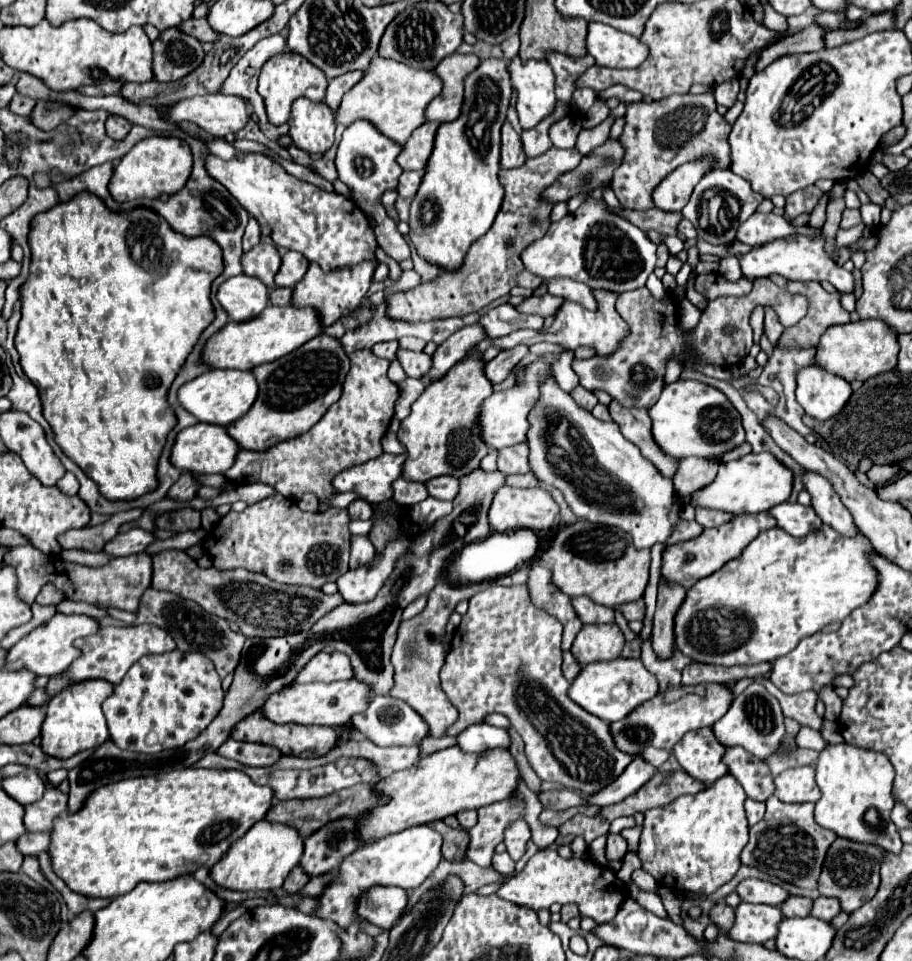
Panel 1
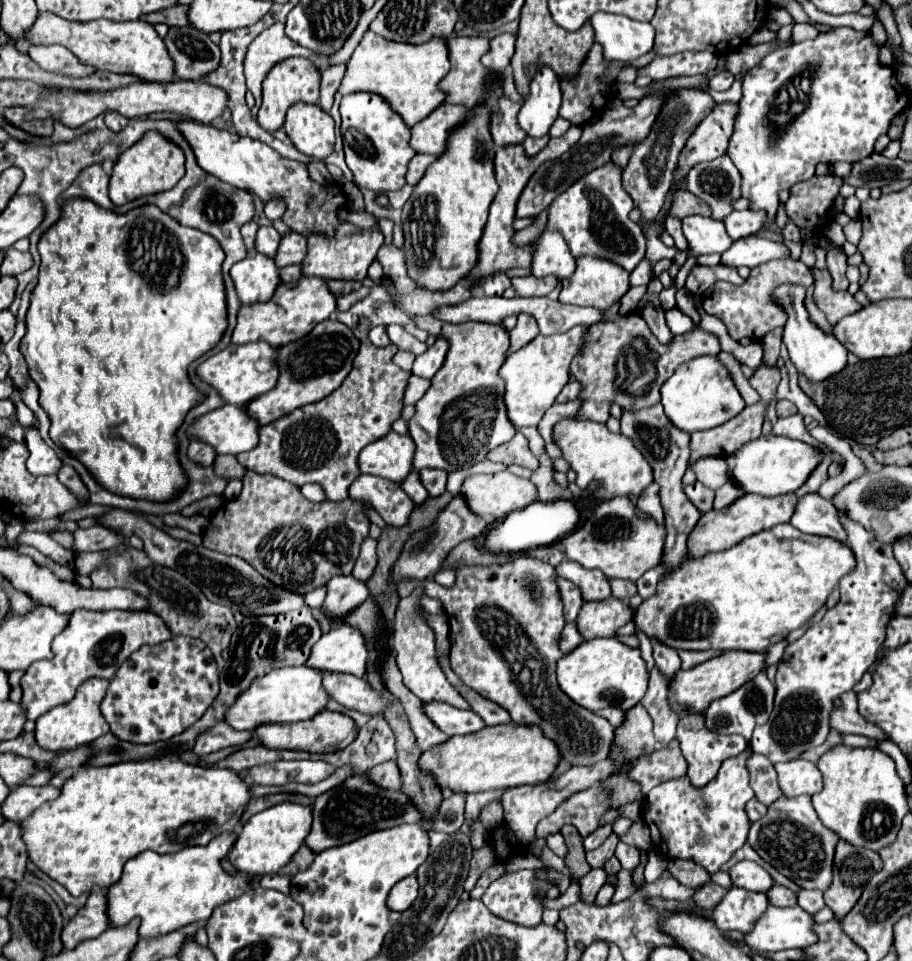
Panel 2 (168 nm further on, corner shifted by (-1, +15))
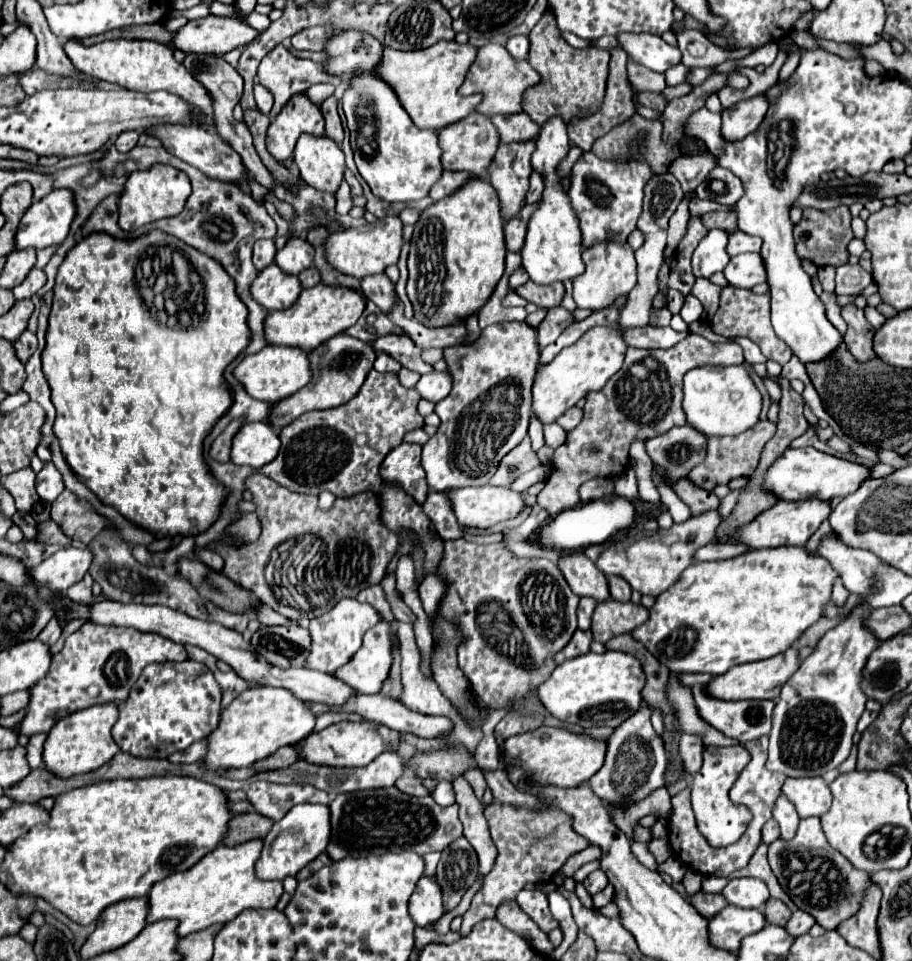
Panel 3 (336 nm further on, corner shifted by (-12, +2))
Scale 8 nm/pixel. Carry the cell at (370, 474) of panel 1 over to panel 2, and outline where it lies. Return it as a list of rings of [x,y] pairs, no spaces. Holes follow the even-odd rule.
[[[389,432],[381,440],[361,450],[359,454],[361,474],[373,474],[401,484],[413,470],[413,452],[415,444],[411,436]]]

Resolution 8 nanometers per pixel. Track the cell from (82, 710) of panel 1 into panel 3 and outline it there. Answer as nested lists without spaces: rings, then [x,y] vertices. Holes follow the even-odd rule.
[[[114,701],[106,705],[92,705],[90,709],[82,709],[78,713],[72,713],[70,717],[64,717],[50,729],[48,739],[44,743],[44,763],[52,773],[58,773],[58,777],[72,777],[74,773],[88,773],[90,769],[102,767],[110,757],[114,757],[120,747],[110,735],[112,725],[118,719],[118,705]]]

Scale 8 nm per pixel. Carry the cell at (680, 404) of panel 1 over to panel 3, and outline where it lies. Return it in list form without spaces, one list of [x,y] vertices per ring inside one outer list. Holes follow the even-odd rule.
[[[746,365],[732,367],[696,367],[684,375],[684,401],[682,409],[686,413],[686,421],[690,427],[700,431],[706,437],[716,435],[738,435],[750,425],[756,425],[762,397],[748,377]]]

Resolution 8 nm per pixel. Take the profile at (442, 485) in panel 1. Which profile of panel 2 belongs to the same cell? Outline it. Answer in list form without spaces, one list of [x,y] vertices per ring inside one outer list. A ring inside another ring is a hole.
[[[423,468],[417,472],[421,484],[425,486],[425,490],[429,492],[429,496],[439,496],[445,492],[445,484],[447,484],[447,472],[437,470],[437,468]]]

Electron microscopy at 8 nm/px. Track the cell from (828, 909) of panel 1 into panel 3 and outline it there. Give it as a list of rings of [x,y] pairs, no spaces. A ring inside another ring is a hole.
[[[796,909],[796,911],[792,913],[792,919],[790,919],[790,923],[786,925],[786,929],[790,929],[790,933],[794,933],[794,935],[798,937],[798,935],[808,933],[812,925],[816,925],[816,919],[814,919],[810,913],[802,913],[802,909]]]

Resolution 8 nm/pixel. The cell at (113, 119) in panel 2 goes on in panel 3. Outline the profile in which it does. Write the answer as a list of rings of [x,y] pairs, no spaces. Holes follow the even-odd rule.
[[[124,131],[116,139],[116,149],[122,153],[128,153],[136,143],[138,143],[138,133],[136,131]]]

